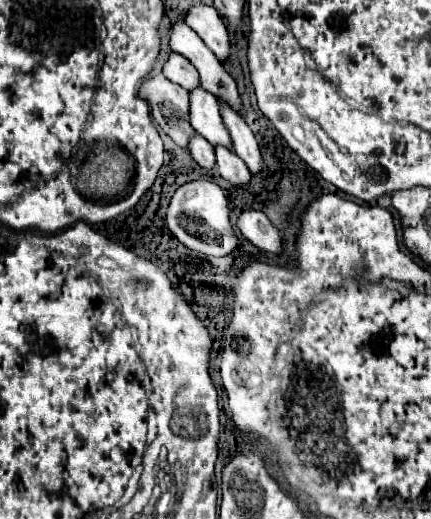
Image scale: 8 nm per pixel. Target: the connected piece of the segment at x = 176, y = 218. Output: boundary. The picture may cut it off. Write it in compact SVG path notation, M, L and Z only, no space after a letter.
M193 180L177 188L167 208L167 226L179 242L207 256L225 256L239 246L237 234L229 222L225 192L221 190L221 186L209 180Z

